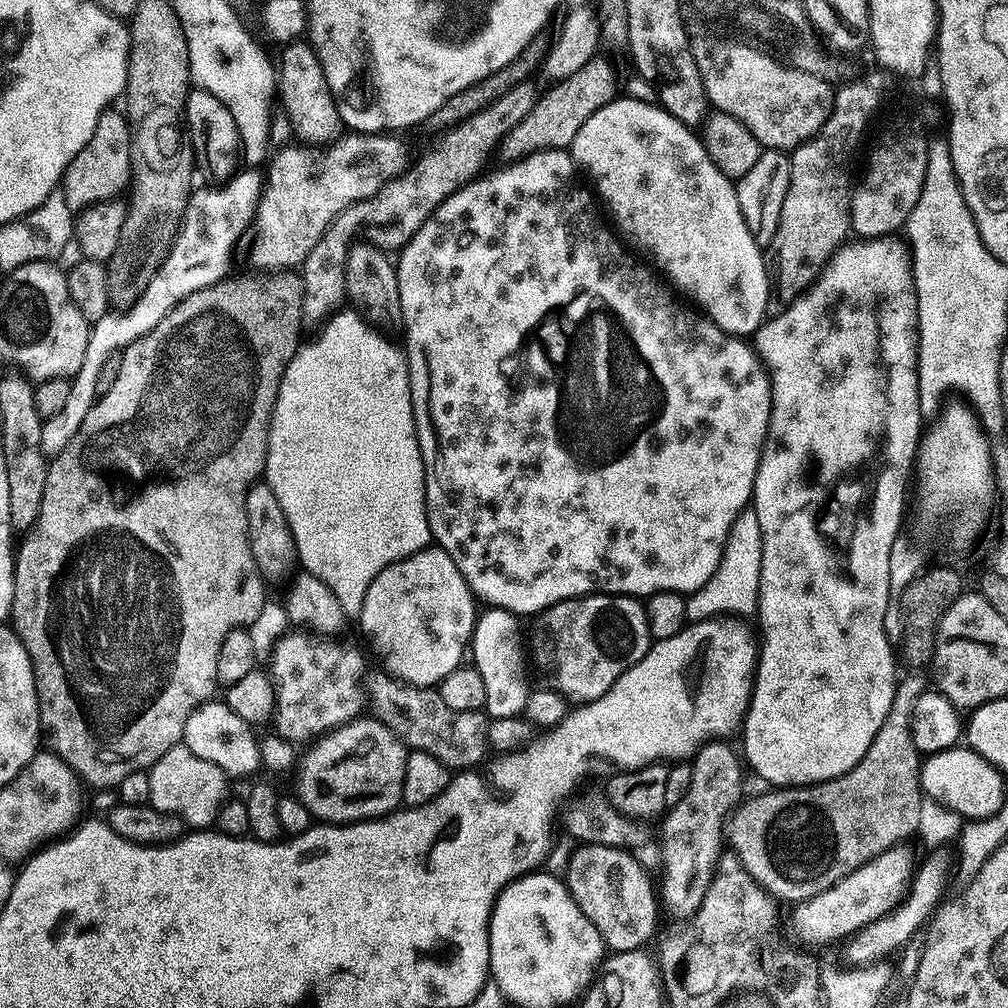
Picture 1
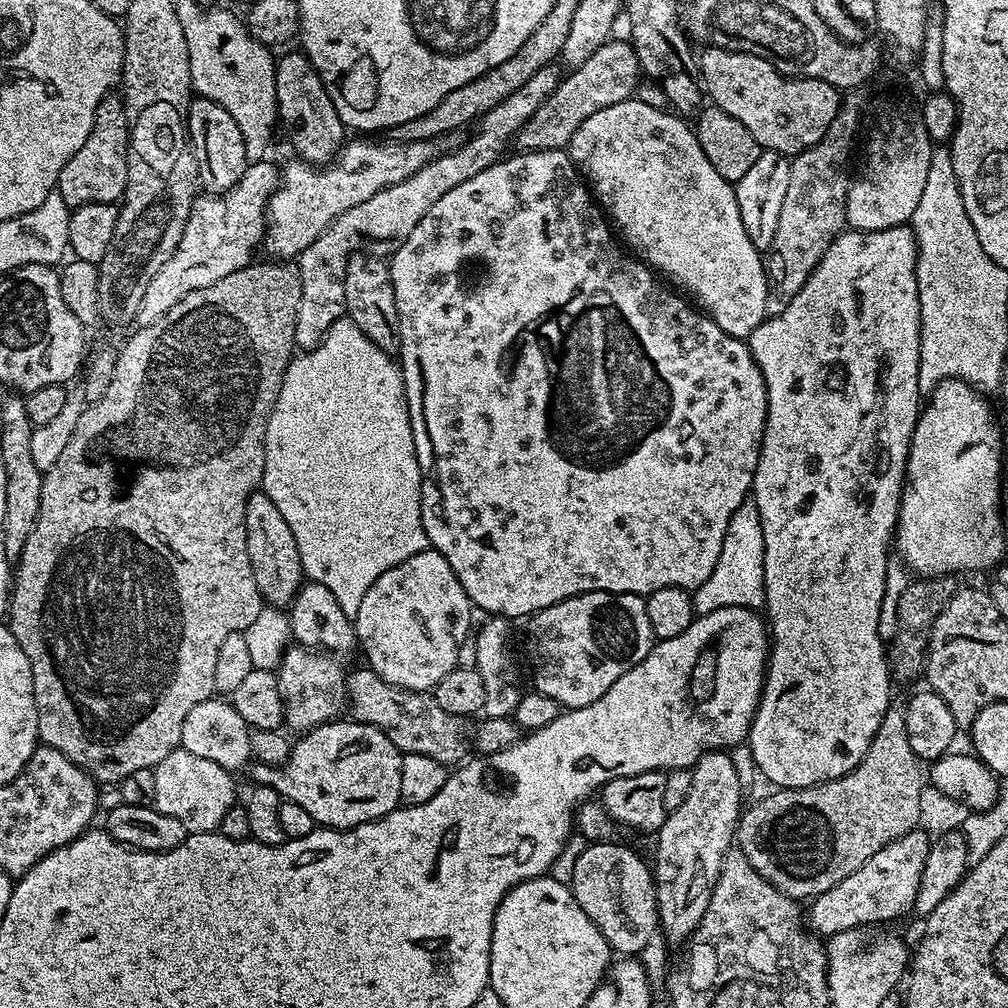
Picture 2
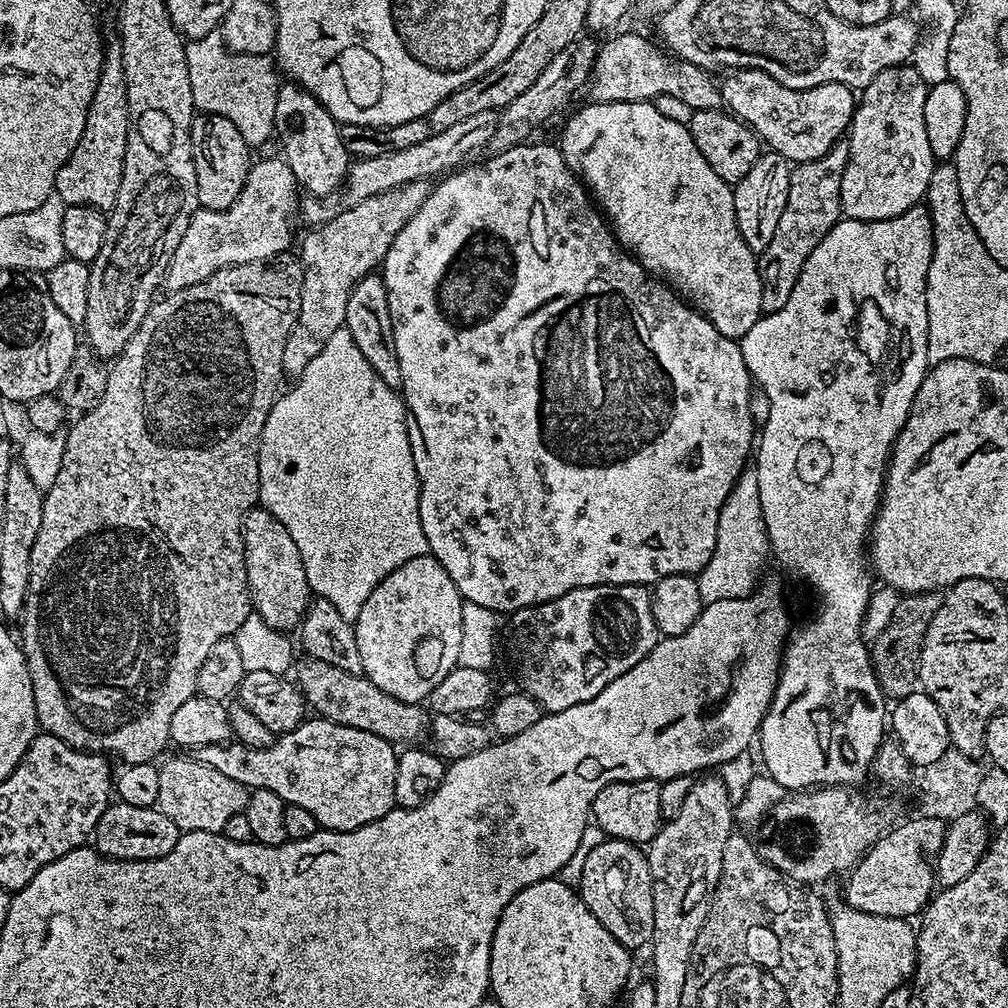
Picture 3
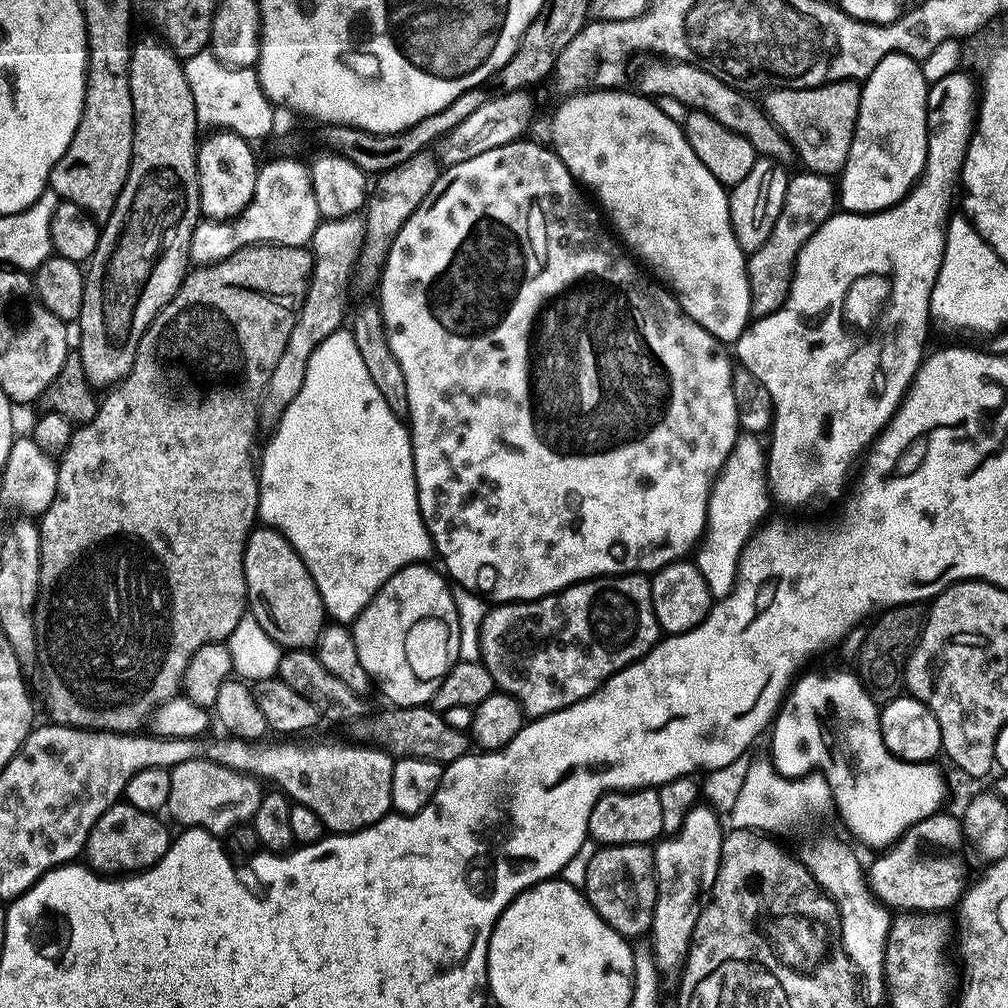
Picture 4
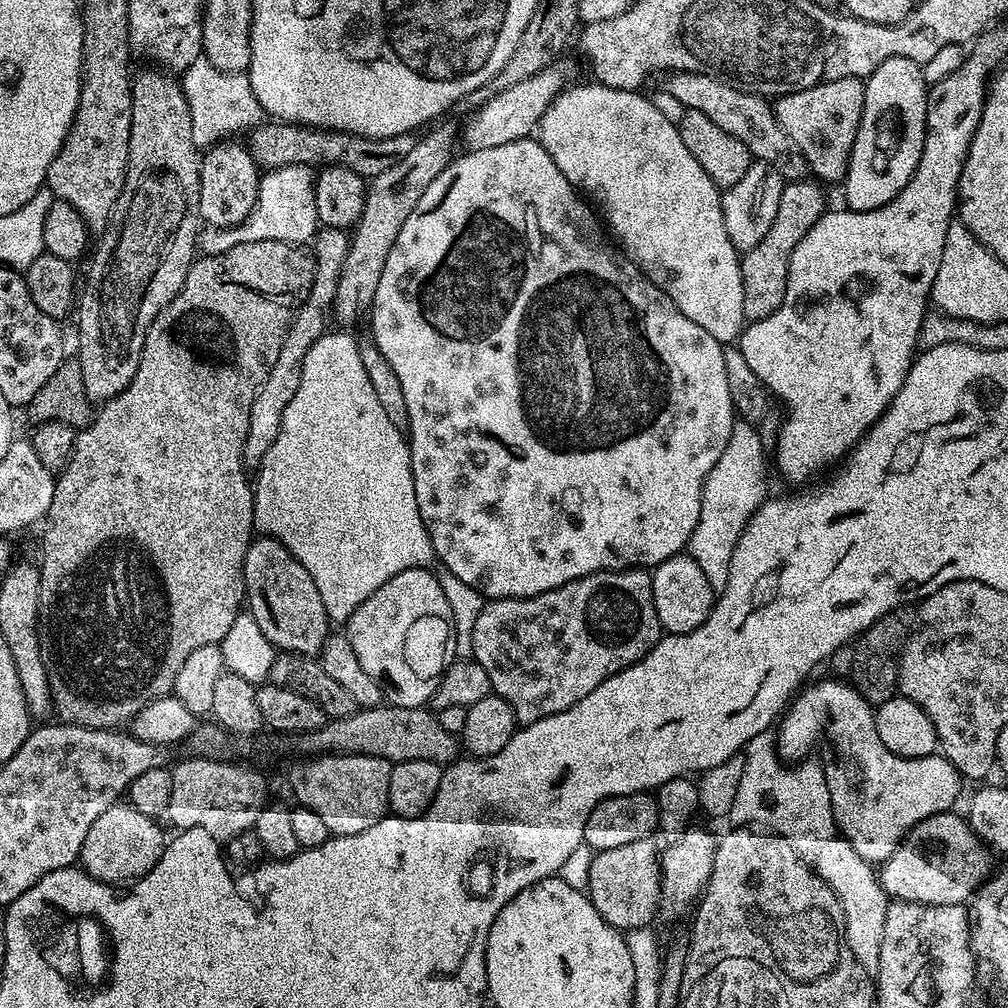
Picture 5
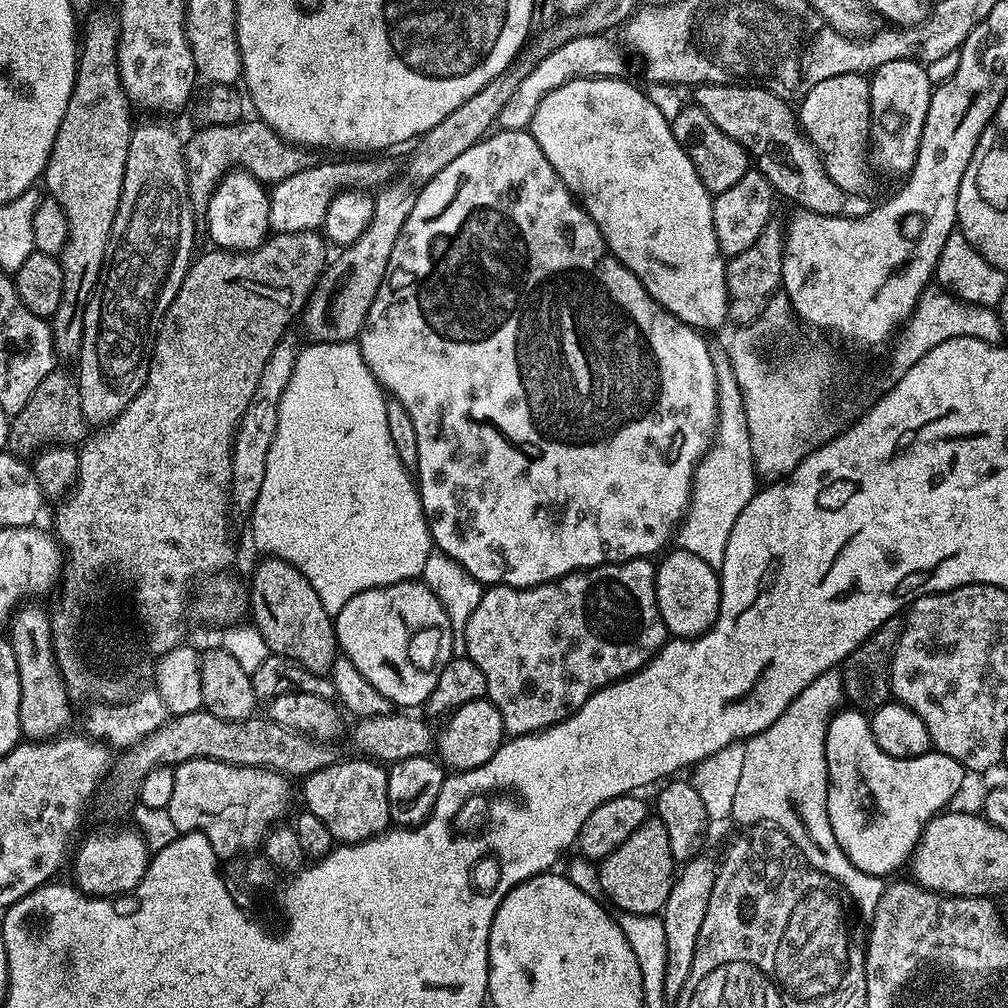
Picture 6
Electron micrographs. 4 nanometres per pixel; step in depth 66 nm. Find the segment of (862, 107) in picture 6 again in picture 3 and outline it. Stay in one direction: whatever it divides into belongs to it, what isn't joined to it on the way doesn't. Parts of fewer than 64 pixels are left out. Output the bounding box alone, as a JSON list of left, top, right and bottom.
[718,68,858,165]

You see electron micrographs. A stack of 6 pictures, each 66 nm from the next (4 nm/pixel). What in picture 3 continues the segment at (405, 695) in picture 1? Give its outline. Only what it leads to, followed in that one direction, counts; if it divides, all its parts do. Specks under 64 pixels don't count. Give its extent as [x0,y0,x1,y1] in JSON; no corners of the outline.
[294,655,430,746]

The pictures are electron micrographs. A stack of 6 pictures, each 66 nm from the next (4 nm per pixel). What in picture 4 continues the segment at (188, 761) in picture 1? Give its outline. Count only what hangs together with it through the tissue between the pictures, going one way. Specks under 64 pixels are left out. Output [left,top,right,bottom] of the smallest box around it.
[166,758,262,834]

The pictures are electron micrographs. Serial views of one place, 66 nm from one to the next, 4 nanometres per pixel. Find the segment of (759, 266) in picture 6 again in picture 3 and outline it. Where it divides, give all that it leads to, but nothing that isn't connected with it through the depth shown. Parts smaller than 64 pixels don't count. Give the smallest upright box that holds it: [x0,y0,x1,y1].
[758,142,847,313]

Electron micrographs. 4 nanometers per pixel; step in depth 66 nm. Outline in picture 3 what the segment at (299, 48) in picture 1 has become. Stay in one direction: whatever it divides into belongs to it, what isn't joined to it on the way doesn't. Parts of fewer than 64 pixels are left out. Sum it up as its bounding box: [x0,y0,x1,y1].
[276,82,350,198]

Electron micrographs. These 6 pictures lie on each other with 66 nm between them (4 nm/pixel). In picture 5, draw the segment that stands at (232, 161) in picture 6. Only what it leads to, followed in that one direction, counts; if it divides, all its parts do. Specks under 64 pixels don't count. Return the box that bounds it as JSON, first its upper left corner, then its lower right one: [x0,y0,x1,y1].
[246,122,417,178]

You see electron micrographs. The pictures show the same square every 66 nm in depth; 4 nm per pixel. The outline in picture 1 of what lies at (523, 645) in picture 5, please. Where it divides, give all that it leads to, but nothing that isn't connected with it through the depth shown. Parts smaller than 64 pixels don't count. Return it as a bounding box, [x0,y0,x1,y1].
[530,594,650,702]

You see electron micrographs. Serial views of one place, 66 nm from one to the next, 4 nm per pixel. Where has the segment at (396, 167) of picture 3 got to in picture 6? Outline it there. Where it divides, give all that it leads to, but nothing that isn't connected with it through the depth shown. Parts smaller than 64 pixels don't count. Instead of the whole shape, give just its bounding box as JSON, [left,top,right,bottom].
[498,35,624,130]

